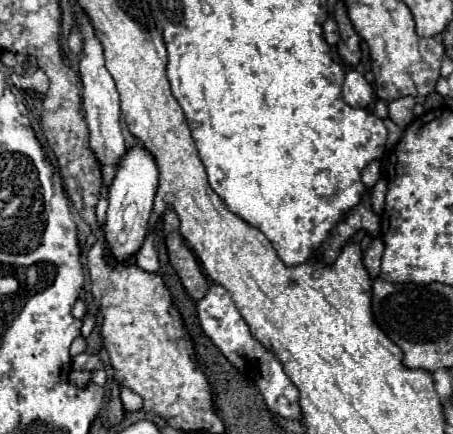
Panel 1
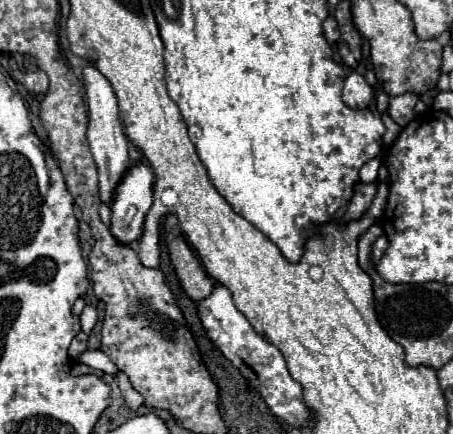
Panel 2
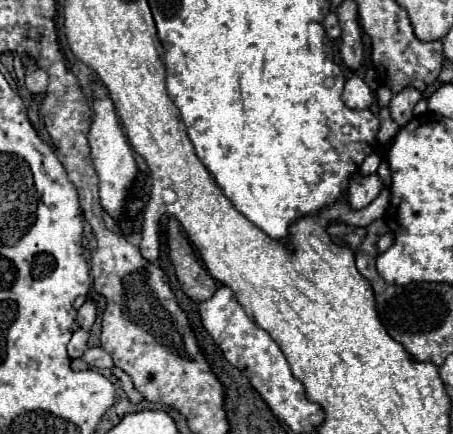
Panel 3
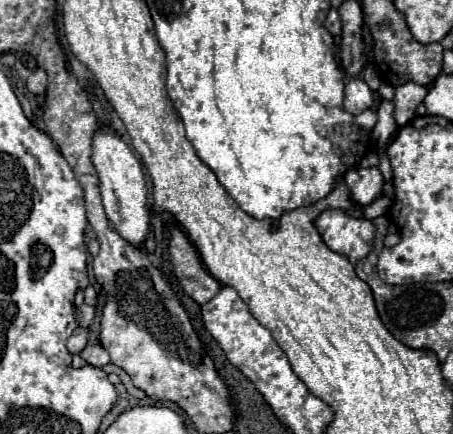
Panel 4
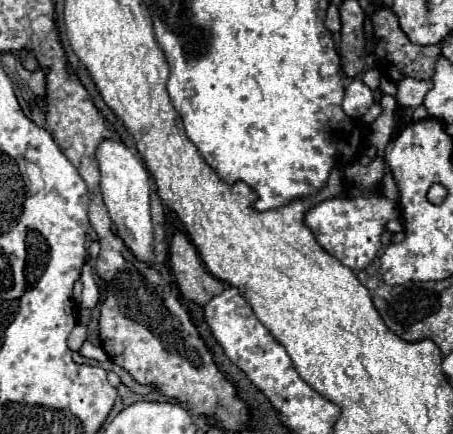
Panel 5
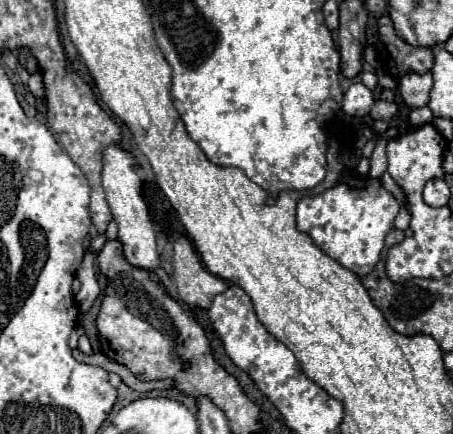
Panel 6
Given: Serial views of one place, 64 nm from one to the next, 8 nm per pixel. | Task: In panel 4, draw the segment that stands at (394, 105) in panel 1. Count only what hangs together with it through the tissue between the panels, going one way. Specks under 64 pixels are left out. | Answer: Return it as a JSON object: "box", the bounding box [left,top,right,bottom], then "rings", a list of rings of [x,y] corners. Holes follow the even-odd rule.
{"box":[394,82,428,126],"rings":[[[412,82],[402,84],[400,88],[396,88],[396,94],[394,94],[394,104],[396,104],[394,120],[398,122],[398,126],[408,124],[416,116],[416,108],[418,108],[418,104],[422,104],[426,94],[428,94],[426,86],[412,84]]]}

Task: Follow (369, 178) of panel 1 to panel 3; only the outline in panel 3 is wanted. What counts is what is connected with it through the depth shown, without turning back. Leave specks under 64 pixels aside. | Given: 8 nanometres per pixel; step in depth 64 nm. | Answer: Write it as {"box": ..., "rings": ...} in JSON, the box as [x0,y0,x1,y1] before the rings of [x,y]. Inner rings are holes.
{"box":[360,153,381,174],"rings":[[[376,153],[369,154],[360,166],[360,172],[362,174],[374,174],[381,163],[381,158]]]}

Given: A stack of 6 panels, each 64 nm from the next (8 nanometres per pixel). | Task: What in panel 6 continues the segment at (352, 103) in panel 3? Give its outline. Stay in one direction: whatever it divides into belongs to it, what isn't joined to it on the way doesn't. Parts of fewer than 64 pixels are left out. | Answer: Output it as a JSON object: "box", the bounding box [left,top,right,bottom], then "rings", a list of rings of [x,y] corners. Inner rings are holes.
{"box":[344,82,374,118],"rings":[[[354,82],[346,94],[344,94],[344,112],[348,116],[356,116],[356,118],[364,118],[370,114],[370,108],[374,104],[372,92],[362,84],[362,82]]]}

